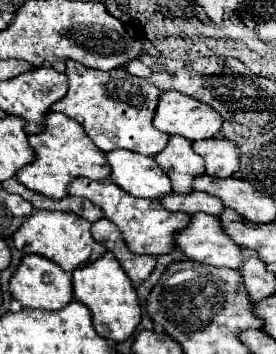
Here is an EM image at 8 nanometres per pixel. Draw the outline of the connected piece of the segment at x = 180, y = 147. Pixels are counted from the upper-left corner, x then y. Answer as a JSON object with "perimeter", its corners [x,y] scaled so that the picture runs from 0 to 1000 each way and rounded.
{"perimeter":[[[612,384],[605,418],[554,446],[612,497],[627,542],[649,548],[692,542],[692,508],[721,492],[743,492],[736,446],[699,429],[692,401],[663,384]]]}

